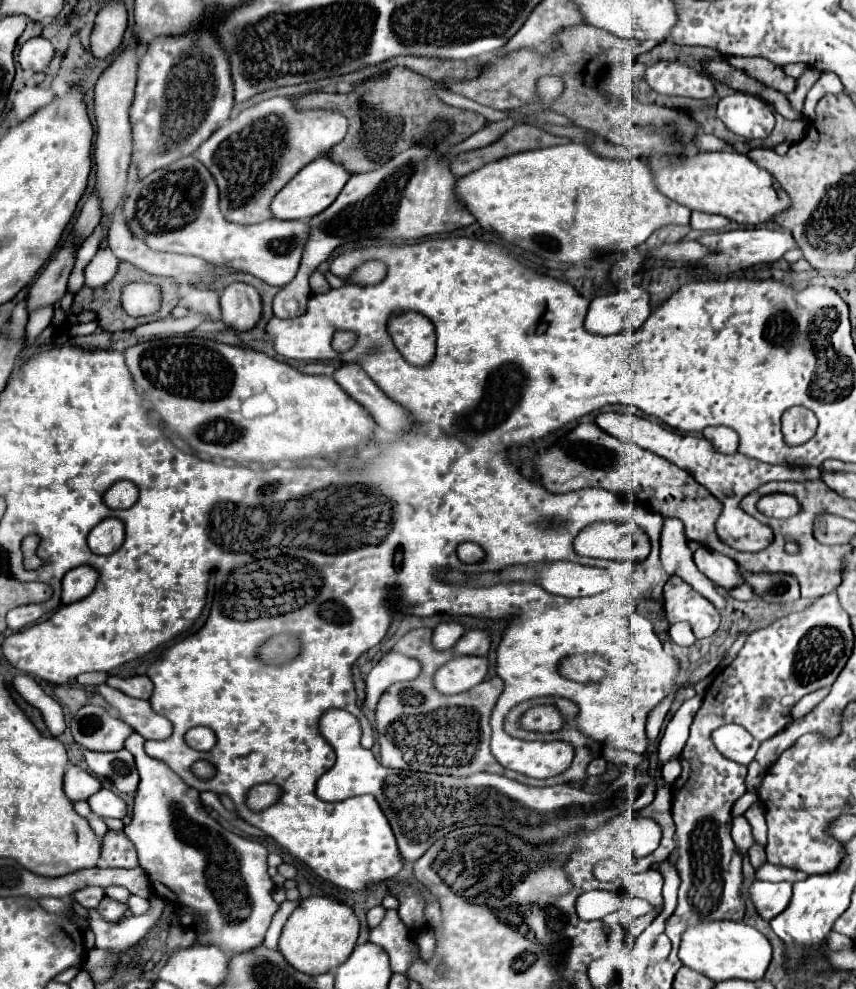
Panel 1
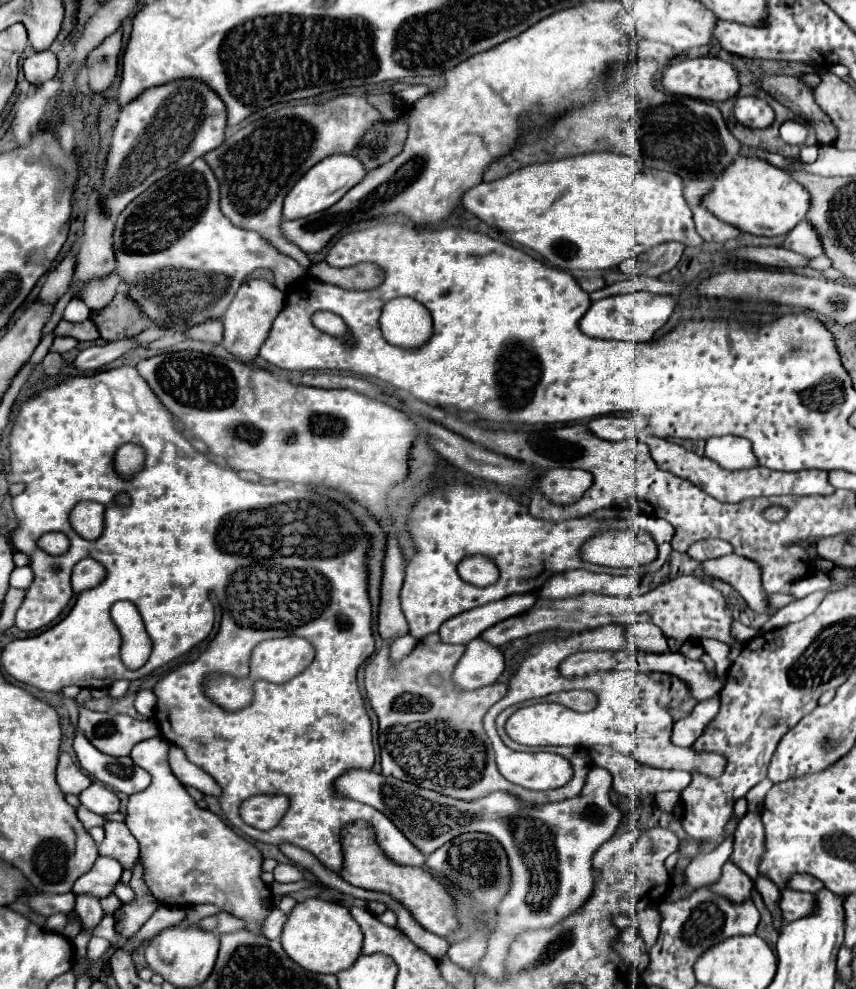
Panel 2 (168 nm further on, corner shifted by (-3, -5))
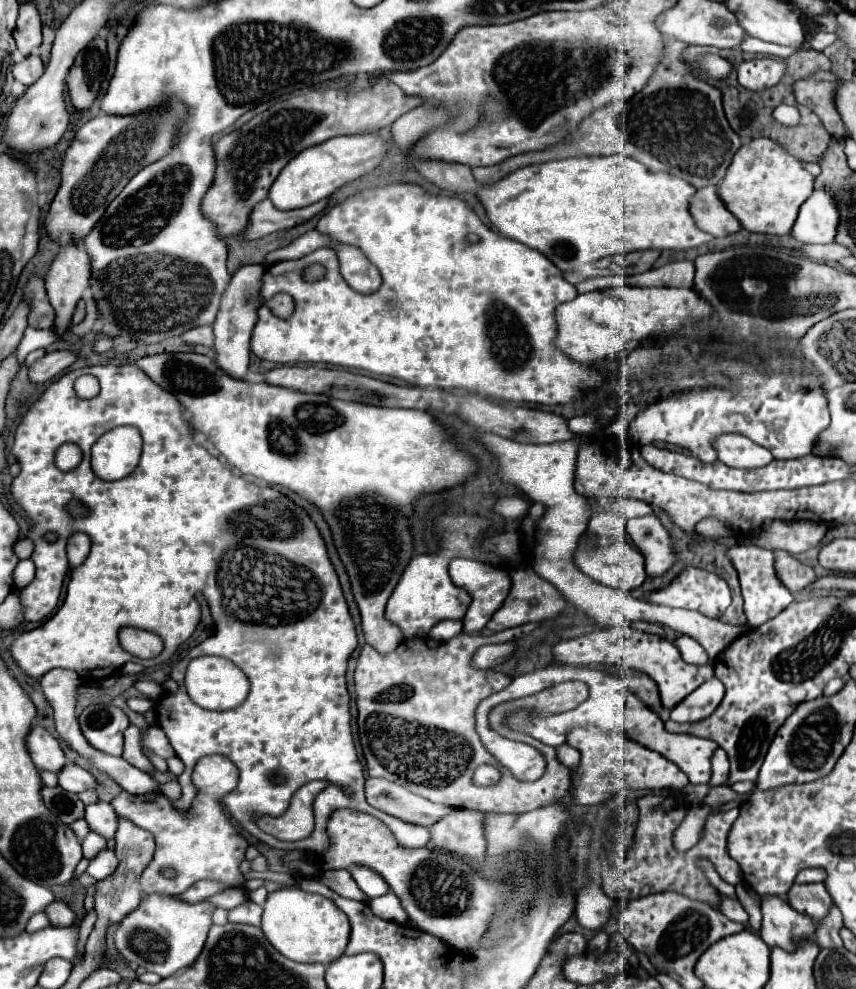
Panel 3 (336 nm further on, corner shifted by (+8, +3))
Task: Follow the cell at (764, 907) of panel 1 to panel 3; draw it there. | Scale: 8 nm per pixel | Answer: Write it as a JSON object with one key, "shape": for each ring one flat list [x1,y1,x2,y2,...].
{"shape":[[809,883,809,885,791,885,787,899,785,899,793,909,799,913,805,913,813,921,819,921,825,917,829,907,833,905,833,899,829,897,827,889,823,883]]}

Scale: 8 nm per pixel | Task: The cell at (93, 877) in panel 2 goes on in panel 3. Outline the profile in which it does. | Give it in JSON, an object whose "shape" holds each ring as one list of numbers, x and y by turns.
{"shape":[[89,833,89,835,83,839,83,857,91,861,91,859,97,857,97,853,99,853,101,849,105,849,105,847,107,847,107,841,105,841,101,835]]}

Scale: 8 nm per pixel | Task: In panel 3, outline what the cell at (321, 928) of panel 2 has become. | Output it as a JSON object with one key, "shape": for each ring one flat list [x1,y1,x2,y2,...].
{"shape":[[279,889,269,893,263,905,261,929,281,955,299,963,333,963,345,953,349,941,349,919,337,909,337,905,303,889]]}

